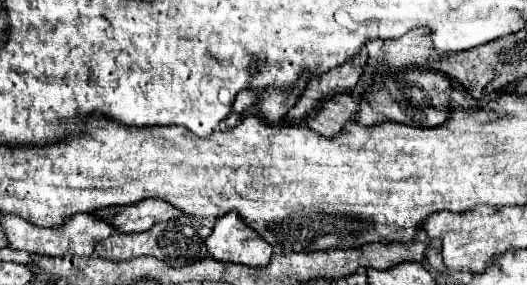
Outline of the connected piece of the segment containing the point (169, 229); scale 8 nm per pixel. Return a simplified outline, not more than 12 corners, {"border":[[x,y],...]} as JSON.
{"border":[[182,216],[138,234],[116,232],[96,256],[148,254],[172,268],[208,256],[210,228]]}

